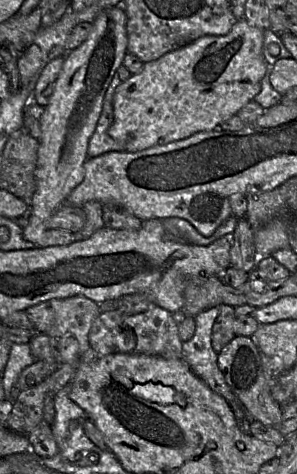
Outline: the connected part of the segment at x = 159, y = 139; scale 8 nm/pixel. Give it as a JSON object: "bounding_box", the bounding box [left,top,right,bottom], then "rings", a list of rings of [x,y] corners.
{"bounding_box":[108,19,267,152],"rings":[[[245,19],[238,20],[230,32],[223,36],[207,35],[198,38],[192,43],[177,50],[166,53],[162,57],[144,63],[142,70],[129,79],[122,82],[114,94],[114,121],[108,129],[108,134],[124,146],[124,151],[137,152],[156,146],[165,145],[174,141],[182,140],[197,132],[211,131],[218,128],[224,121],[236,115],[247,103],[261,91],[261,81],[267,72],[267,63],[263,55],[264,30],[251,26]]]}

